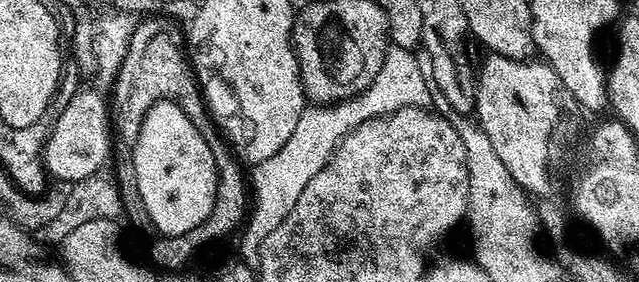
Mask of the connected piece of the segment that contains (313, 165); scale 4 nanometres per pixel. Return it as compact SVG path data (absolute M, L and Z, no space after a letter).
M390 46L385 54L383 69L375 77L375 81L366 91L351 99L342 99L340 103L328 105L309 105L295 124L287 145L275 153L275 157L267 157L267 161L256 164L251 171L251 206L243 224L241 235L241 251L246 260L253 261L257 257L257 249L261 246L263 237L271 233L291 213L295 201L299 201L299 193L327 165L341 138L348 131L354 131L363 121L378 119L381 115L390 115L404 107L424 107L430 102L431 94L425 84L423 72L419 69L419 61L414 52L409 52L408 46Z

